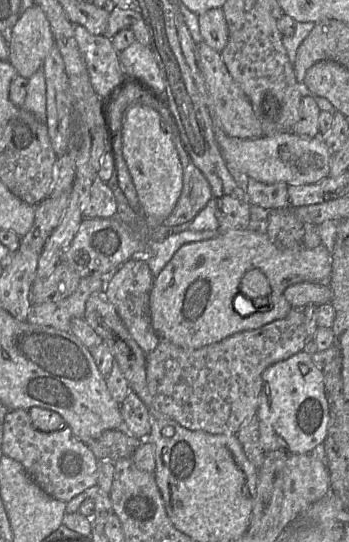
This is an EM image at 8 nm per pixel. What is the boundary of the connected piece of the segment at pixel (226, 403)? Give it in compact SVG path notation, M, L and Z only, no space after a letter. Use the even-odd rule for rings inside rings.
M293 308L284 319L275 320L255 330L239 332L199 349L185 349L161 340L159 345L146 355L146 376L153 397L153 407L191 430L202 430L211 434L236 434L247 419L257 415L264 370L306 348L303 308Z

